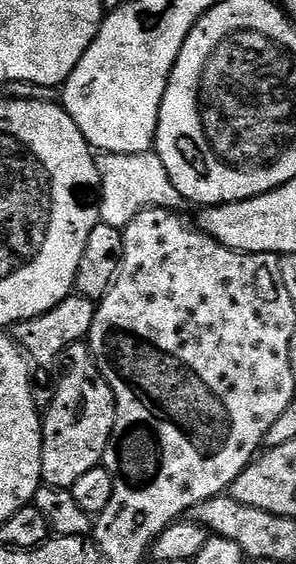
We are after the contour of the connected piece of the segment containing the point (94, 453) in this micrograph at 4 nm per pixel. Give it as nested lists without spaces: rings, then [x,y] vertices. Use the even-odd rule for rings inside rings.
[[[88,342],[73,343],[63,352],[65,372],[57,383],[57,392],[53,395],[53,404],[49,412],[44,412],[41,425],[41,482],[46,487],[63,487],[72,489],[75,481],[83,477],[83,473],[102,466],[107,449],[107,441],[113,432],[117,406],[115,397],[107,385],[107,381],[99,373],[97,362],[89,351]]]

